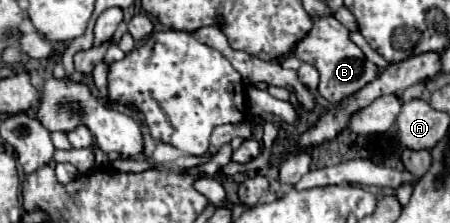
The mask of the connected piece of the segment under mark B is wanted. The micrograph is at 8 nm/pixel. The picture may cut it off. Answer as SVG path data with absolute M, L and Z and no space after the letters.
M335 17L313 19L313 29L297 43L295 57L317 67L321 75L319 93L333 105L339 103L343 97L357 93L361 87L377 77L377 65L367 61L361 49L349 39L349 29L343 27Z

